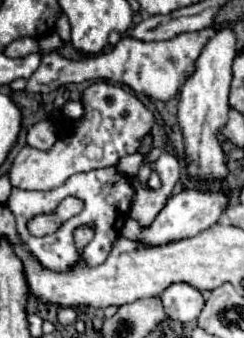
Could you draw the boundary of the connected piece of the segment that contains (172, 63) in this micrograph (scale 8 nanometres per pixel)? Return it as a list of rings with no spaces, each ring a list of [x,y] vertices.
[[[205,28],[201,32],[183,32],[173,36],[171,40],[159,42],[143,42],[133,36],[123,36],[115,48],[109,52],[101,52],[95,56],[85,56],[81,60],[69,60],[57,52],[49,52],[41,56],[41,66],[31,74],[27,80],[27,90],[35,94],[47,94],[59,86],[71,82],[85,82],[85,80],[109,80],[127,84],[137,94],[147,94],[151,100],[171,100],[179,94],[183,82],[193,74],[195,60],[199,58],[203,46],[215,34],[213,28]]]

